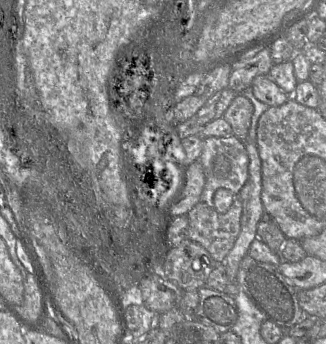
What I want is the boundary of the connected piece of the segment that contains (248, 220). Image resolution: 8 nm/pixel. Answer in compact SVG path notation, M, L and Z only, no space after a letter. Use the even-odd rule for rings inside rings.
M244 142L248 157L248 180L240 191L242 203L241 231L225 260L222 262L226 267L229 278L235 282L239 264L248 253L250 244L257 238L257 225L265 213L262 200L262 171L261 159L257 145Z

